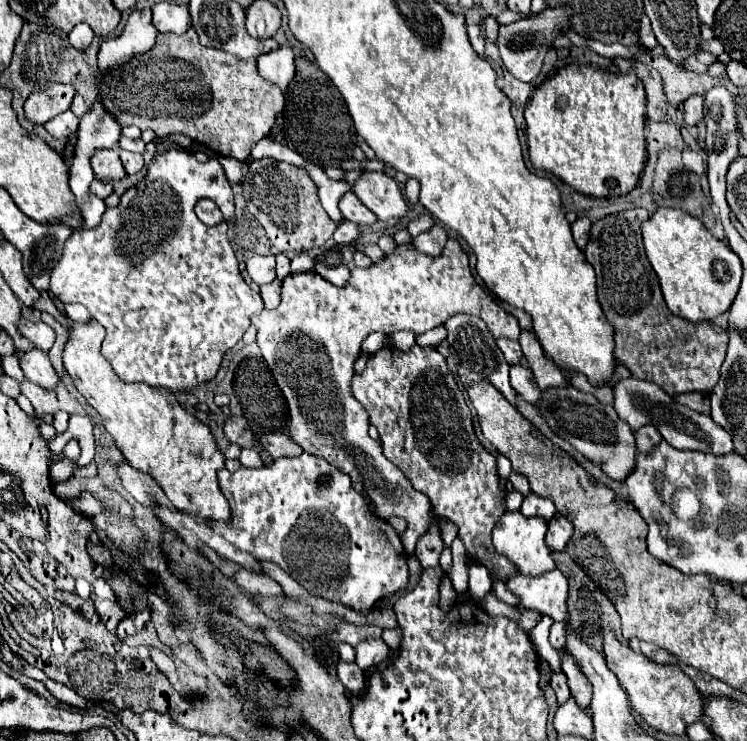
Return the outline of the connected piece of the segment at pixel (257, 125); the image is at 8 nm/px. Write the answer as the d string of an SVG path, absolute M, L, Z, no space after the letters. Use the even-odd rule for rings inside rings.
M191 27L185 35L175 35L175 33L161 33L159 35L159 45L155 45L155 49L151 49L151 53L145 53L143 57L137 57L135 61L131 61L131 65L125 65L125 69L115 69L111 71L109 75L105 75L101 81L99 81L99 95L103 97L103 105L115 115L115 119L121 121L121 125L135 125L139 127L141 131L145 129L151 129L155 131L157 137L167 137L171 133L181 133L181 135L187 135L191 137L193 141L199 141L203 145L207 145L211 151L215 153L221 153L223 157L235 157L239 161L245 161L249 155L251 155L251 149L263 139L269 135L269 131L273 129L275 125L275 115L283 109L285 101L283 101L283 93L281 89L275 89L275 85L267 83L267 81L261 81L259 73L257 73L257 63L255 61L239 61L237 57L231 57L229 53L219 53L217 49L207 49L199 43L199 37L195 33L195 29Z

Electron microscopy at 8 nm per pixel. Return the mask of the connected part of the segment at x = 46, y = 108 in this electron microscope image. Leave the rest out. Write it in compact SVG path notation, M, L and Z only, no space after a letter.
M55 83L43 91L35 91L27 97L23 105L25 117L35 125L45 125L49 119L71 107L73 95L75 89L71 85L61 85L61 83Z

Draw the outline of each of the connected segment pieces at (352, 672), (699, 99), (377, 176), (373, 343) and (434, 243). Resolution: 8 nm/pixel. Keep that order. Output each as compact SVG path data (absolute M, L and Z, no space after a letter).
M339 661L337 665L337 675L341 683L351 691L351 693L361 693L365 689L365 673L357 667L357 663L347 663Z
M691 95L683 105L685 105L685 123L697 125L703 119L703 95Z
M367 171L353 183L353 193L361 199L361 203L371 209L379 221L397 221L407 215L407 201L397 185L385 173Z
M371 333L371 335L363 341L361 351L363 351L365 355L373 355L373 353L377 353L385 343L387 343L387 335L383 335L383 333Z
M433 225L429 231L413 237L415 249L425 255L431 255L431 257L439 257L443 253L445 243L447 243L447 233L441 225Z

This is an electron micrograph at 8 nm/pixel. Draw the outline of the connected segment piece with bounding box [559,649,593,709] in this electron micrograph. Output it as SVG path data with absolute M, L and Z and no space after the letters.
M559 649L559 657L561 657L561 669L567 675L567 685L571 689L571 695L575 697L575 701L581 709L587 709L591 695L593 695L591 681L585 677L585 673L579 669L579 665L575 663L575 659L569 653Z

